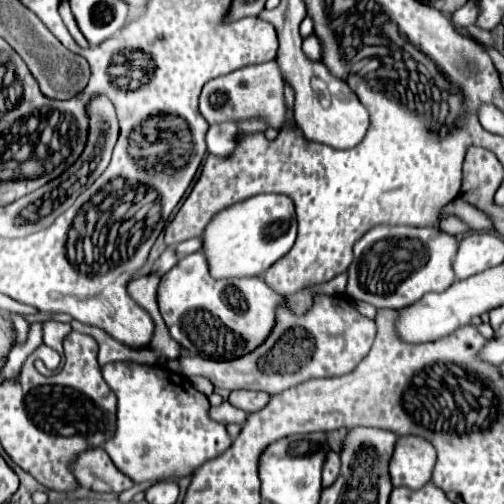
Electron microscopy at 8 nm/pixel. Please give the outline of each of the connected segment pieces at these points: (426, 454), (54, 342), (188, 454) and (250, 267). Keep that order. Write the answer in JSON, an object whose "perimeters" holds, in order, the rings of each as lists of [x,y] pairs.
{"perimeters":[[[[401,437],[395,443],[389,473],[393,487],[421,489],[431,481],[435,467],[435,449],[421,437]]],[[[45,321],[43,323],[43,343],[51,349],[55,349],[63,357],[63,339],[69,335],[71,325],[59,323],[59,321]]],[[[109,363],[101,367],[103,379],[119,401],[115,433],[103,449],[133,483],[153,479],[179,479],[191,475],[205,461],[221,455],[231,439],[225,425],[209,419],[209,401],[189,379],[165,367],[137,363]]],[[[255,195],[213,217],[203,233],[203,251],[215,279],[261,277],[273,263],[285,257],[297,239],[295,207],[283,195]]]]}

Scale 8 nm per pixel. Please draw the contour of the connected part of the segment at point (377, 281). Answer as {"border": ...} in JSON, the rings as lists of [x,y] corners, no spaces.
{"border":[[[381,225],[369,229],[353,247],[355,259],[347,269],[347,295],[375,305],[377,309],[403,309],[419,301],[425,293],[441,293],[453,281],[451,259],[457,253],[457,239],[441,229]]]}

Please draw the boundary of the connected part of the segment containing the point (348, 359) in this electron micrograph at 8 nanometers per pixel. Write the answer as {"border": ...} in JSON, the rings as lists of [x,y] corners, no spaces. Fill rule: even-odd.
{"border":[[[319,295],[313,307],[303,317],[291,315],[285,309],[277,311],[275,333],[267,339],[267,343],[263,343],[253,353],[247,353],[233,361],[213,361],[203,359],[199,355],[187,355],[181,357],[181,371],[187,377],[193,375],[207,377],[219,389],[227,391],[253,389],[277,395],[289,389],[291,385],[299,385],[315,377],[339,377],[351,373],[369,353],[375,335],[377,335],[375,323],[359,315],[349,303],[347,295],[341,297]]]}

